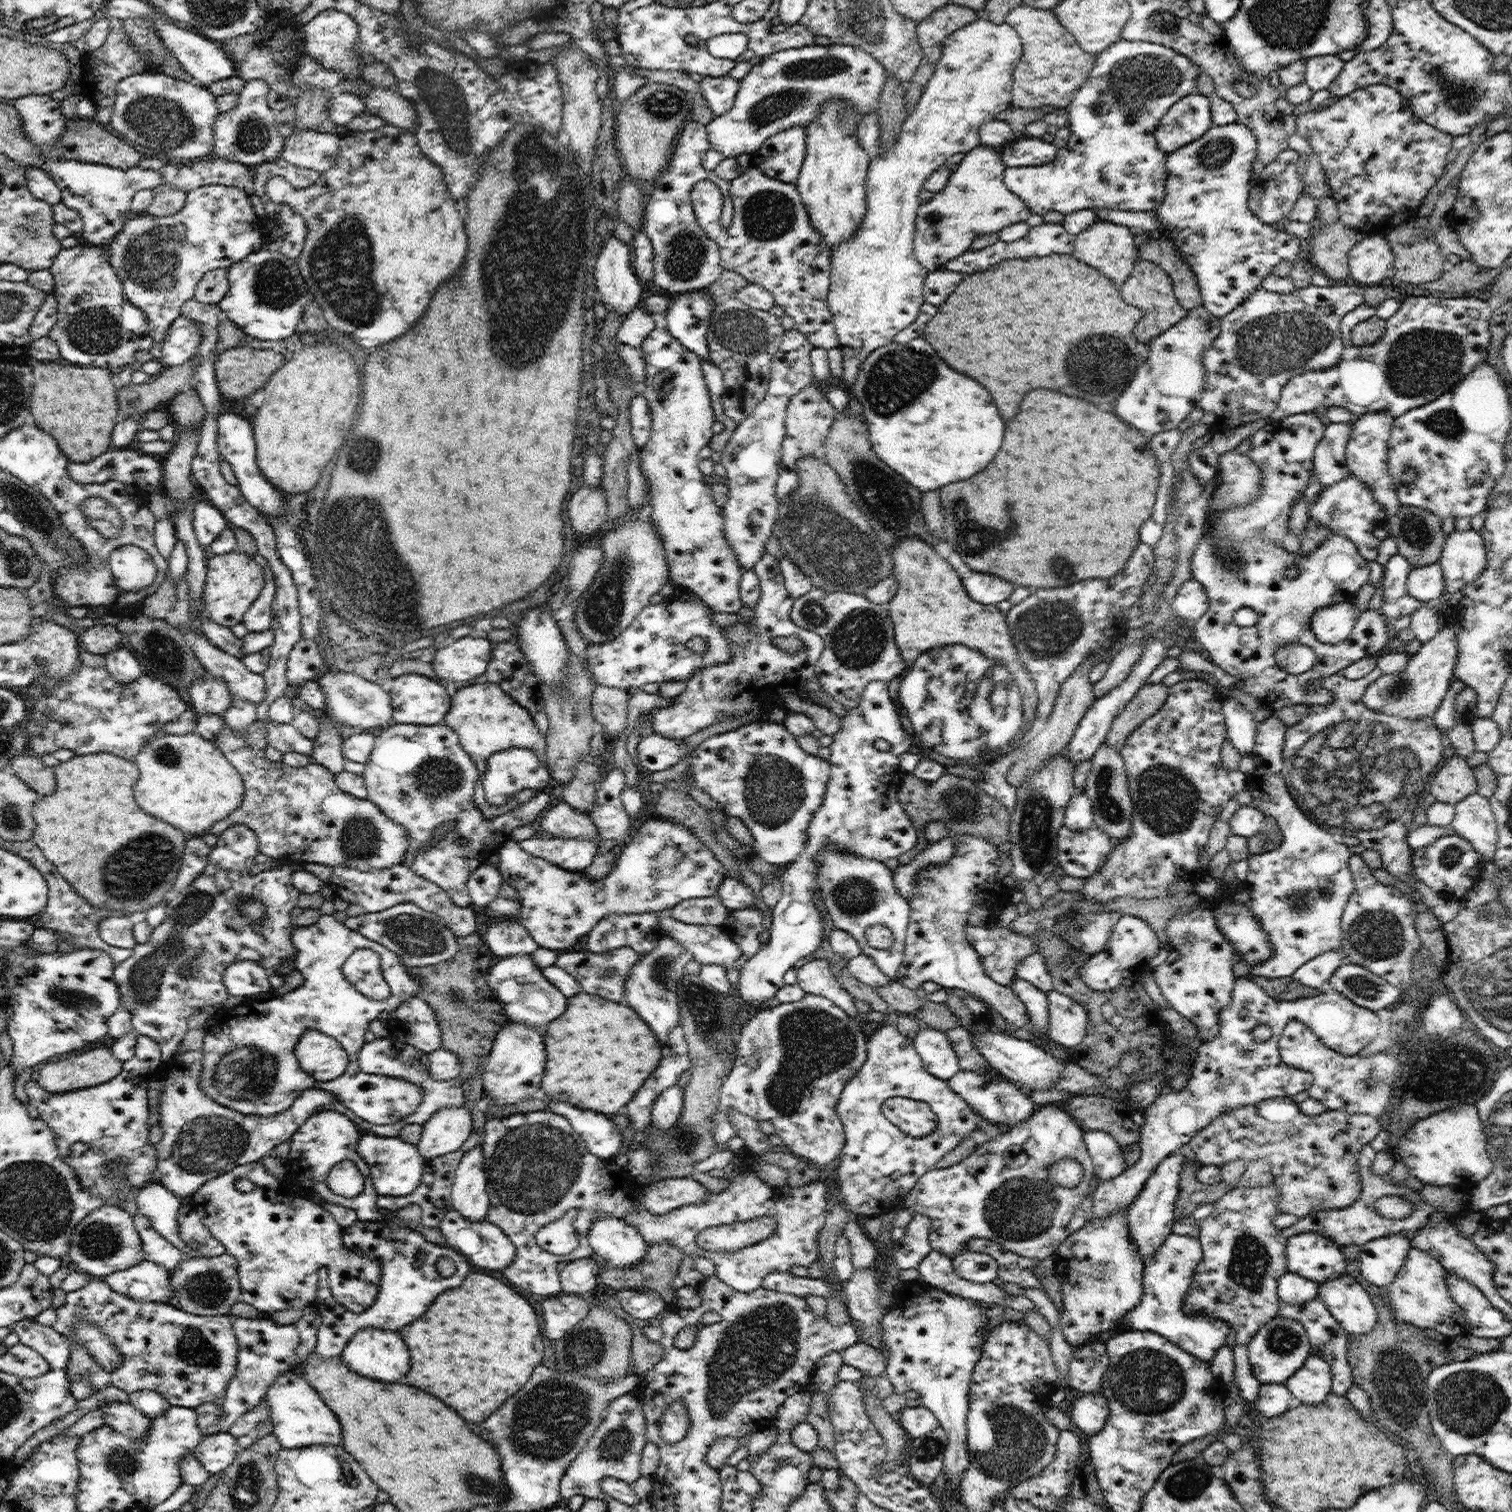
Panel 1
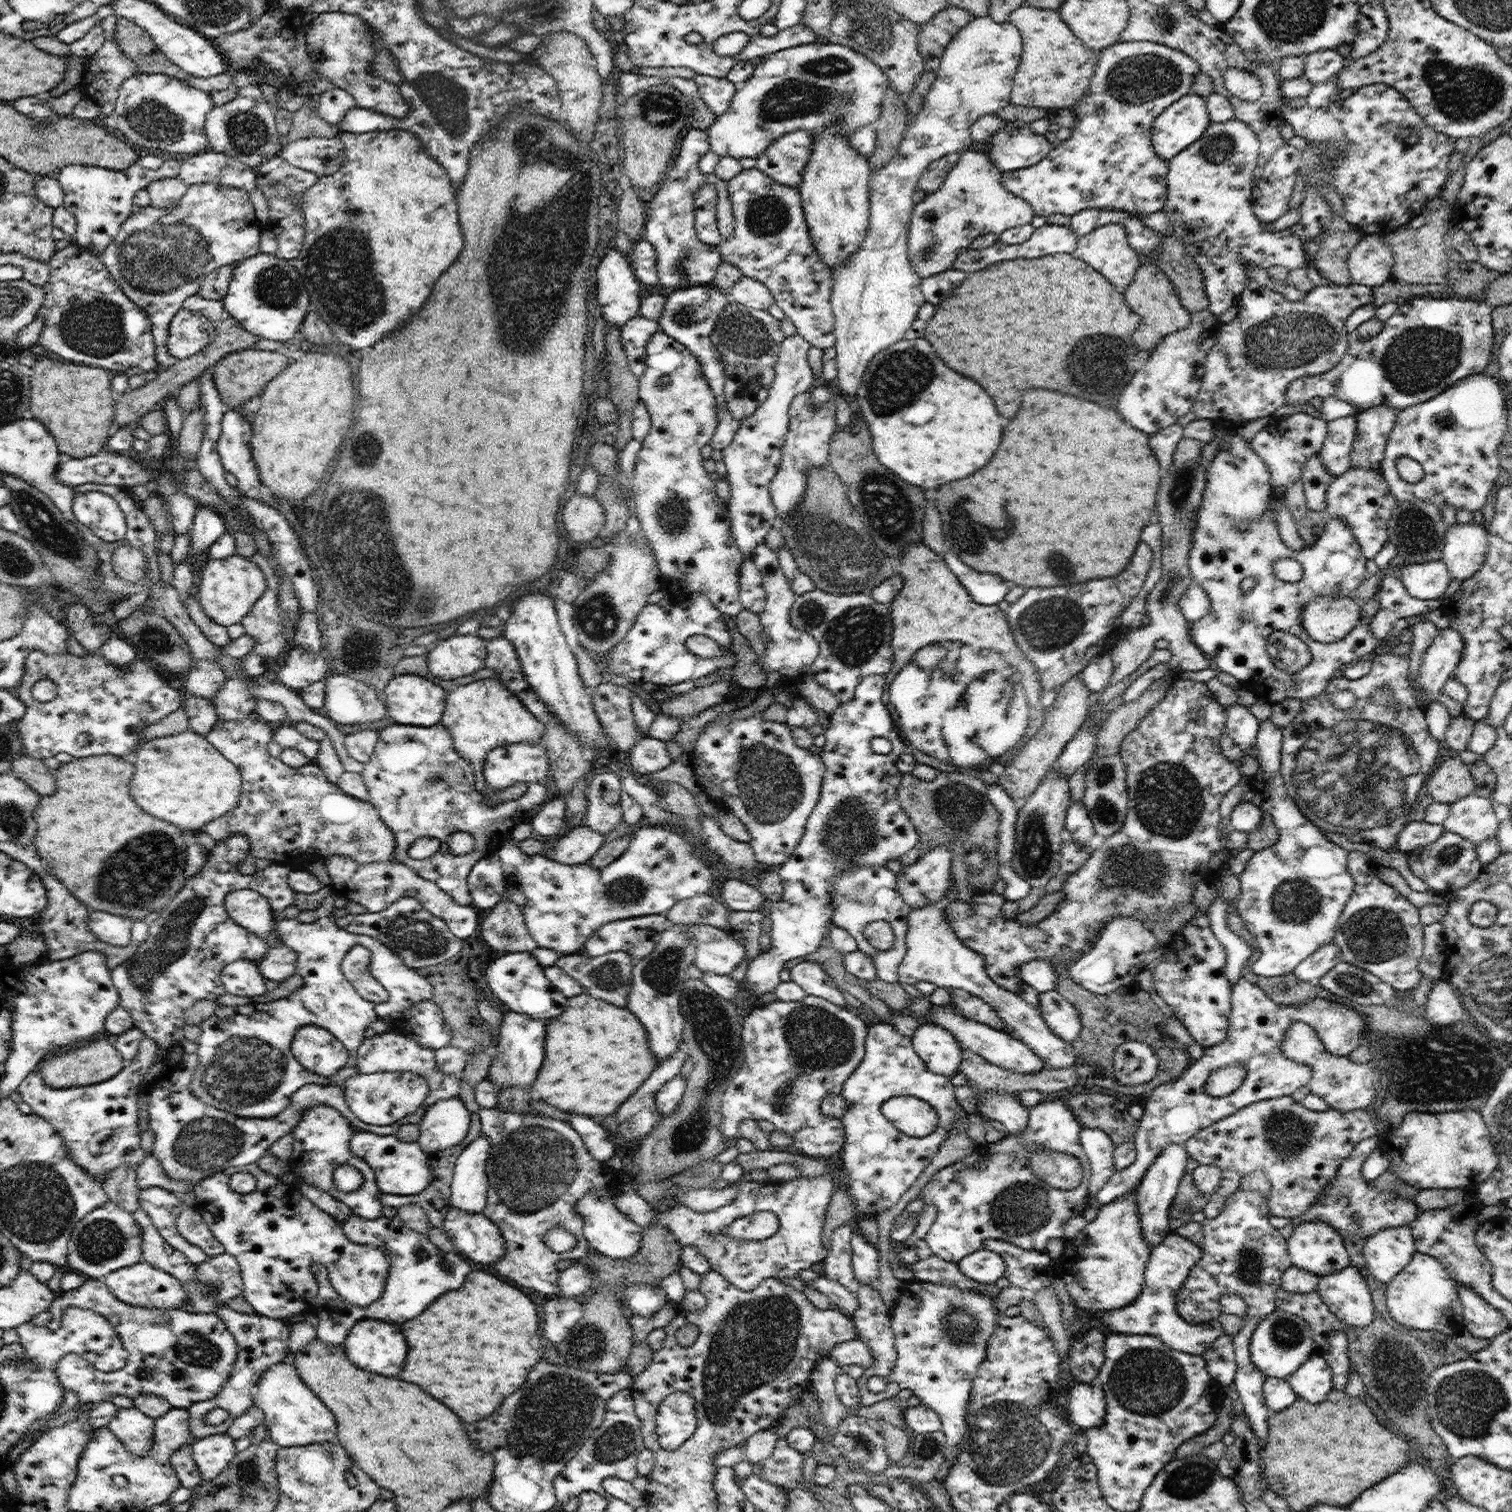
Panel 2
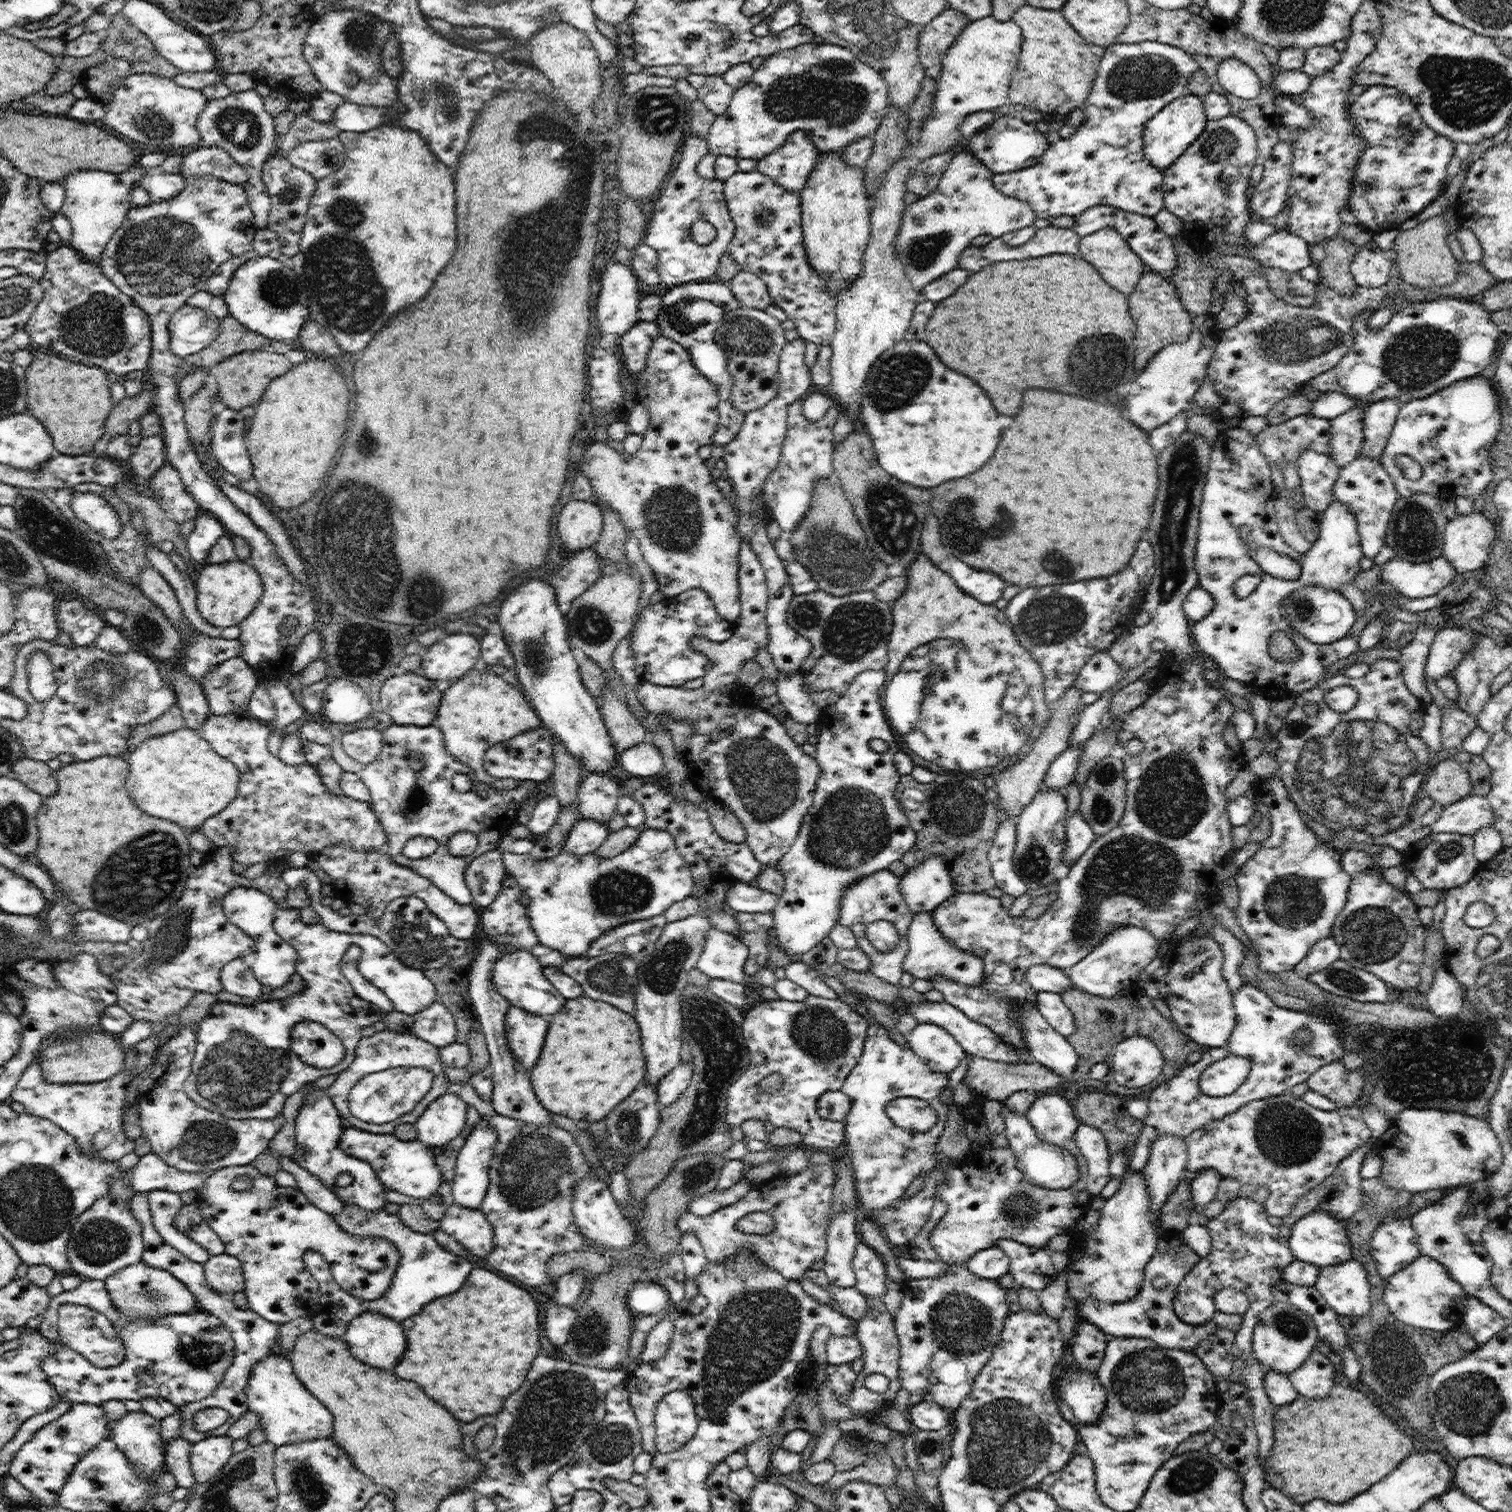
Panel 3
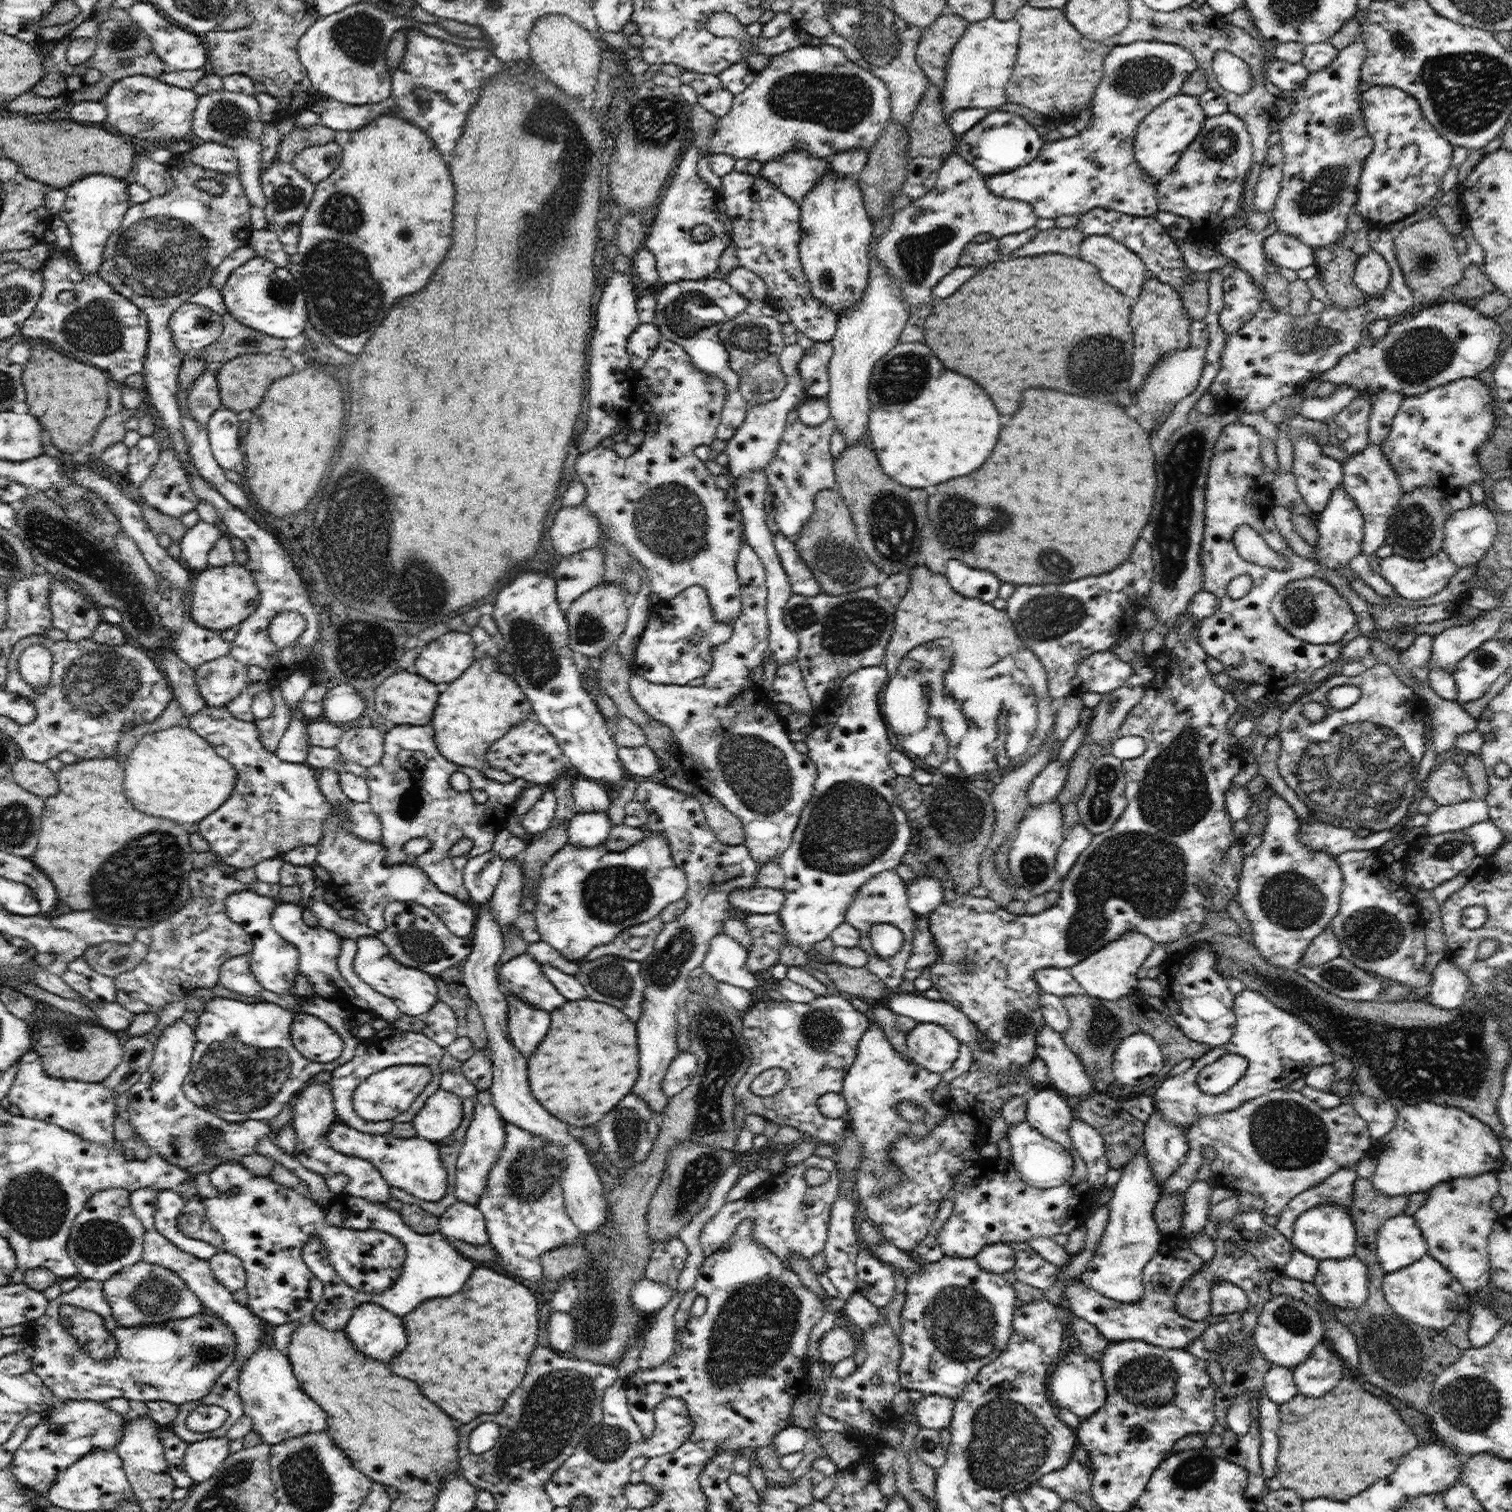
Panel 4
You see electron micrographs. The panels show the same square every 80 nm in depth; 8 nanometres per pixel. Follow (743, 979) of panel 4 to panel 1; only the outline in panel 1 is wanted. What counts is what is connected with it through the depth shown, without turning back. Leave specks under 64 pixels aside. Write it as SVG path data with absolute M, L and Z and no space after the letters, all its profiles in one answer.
M670 911L660 913L659 923L664 934L681 942L692 953L692 959L696 959L703 965L719 964L728 970L740 956L738 943L734 942L721 927L688 925L676 920Z

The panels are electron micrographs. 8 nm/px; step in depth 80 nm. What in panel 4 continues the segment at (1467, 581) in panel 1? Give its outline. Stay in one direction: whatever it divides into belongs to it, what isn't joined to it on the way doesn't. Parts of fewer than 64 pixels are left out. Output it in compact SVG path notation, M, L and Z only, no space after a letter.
M1484 503L1452 511L1443 530L1443 549L1459 568L1479 564L1496 538L1495 514Z

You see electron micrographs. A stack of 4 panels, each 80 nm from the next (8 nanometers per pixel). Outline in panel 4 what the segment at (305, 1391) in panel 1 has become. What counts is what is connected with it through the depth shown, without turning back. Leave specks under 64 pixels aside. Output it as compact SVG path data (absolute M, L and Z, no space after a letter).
M262 1343L258 1351L243 1364L238 1394L244 1415L252 1418L253 1430L260 1434L262 1442L266 1444L274 1445L288 1438L326 1430L324 1410L301 1388L288 1355L266 1343Z

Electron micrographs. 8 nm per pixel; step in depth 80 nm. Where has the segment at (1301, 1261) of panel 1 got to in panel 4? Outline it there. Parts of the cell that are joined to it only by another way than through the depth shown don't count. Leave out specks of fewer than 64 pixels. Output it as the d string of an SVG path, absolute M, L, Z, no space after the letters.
M1328 1203L1316 1205L1300 1214L1295 1220L1292 1244L1304 1254L1324 1260L1325 1258L1348 1258L1355 1255L1356 1229L1350 1217L1350 1209L1340 1205Z

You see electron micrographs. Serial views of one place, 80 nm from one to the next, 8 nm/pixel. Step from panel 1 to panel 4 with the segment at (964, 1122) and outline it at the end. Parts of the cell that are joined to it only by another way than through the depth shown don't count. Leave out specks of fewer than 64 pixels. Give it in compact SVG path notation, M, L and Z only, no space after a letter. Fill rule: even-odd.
M871 1018L870 1026L861 1036L856 1060L843 1080L841 1094L846 1100L847 1114L852 1121L847 1122L848 1130L852 1128L864 1151L859 1169L866 1174L873 1174L879 1180L881 1190L892 1190L901 1182L901 1172L889 1165L890 1147L904 1135L926 1139L930 1131L934 1131L944 1121L944 1109L932 1101L932 1093L942 1080L942 1074L925 1070L912 1059L906 1060ZM902 1102L912 1102L914 1106L924 1109L924 1117L916 1123L902 1119L898 1113L898 1106Z

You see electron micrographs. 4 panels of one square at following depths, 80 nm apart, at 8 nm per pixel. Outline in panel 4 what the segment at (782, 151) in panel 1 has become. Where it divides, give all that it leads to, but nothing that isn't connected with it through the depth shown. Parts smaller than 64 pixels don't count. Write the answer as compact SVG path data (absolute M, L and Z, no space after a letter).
M790 150L780 158L763 162L761 176L800 204L828 172L829 165L828 159L818 158L806 150Z

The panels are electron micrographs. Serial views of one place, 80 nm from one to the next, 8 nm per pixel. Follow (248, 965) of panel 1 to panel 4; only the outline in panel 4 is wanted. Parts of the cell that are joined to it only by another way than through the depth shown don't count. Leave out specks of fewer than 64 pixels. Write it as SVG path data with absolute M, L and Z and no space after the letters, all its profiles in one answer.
M241 954L224 962L219 972L219 983L232 992L246 996L259 996L263 986L251 971L250 957L250 954Z

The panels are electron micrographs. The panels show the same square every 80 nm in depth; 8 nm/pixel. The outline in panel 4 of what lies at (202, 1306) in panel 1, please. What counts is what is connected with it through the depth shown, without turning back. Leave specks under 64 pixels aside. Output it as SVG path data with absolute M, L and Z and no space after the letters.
M222 1250L214 1254L209 1263L213 1277L230 1292L245 1288L247 1278L240 1258Z

